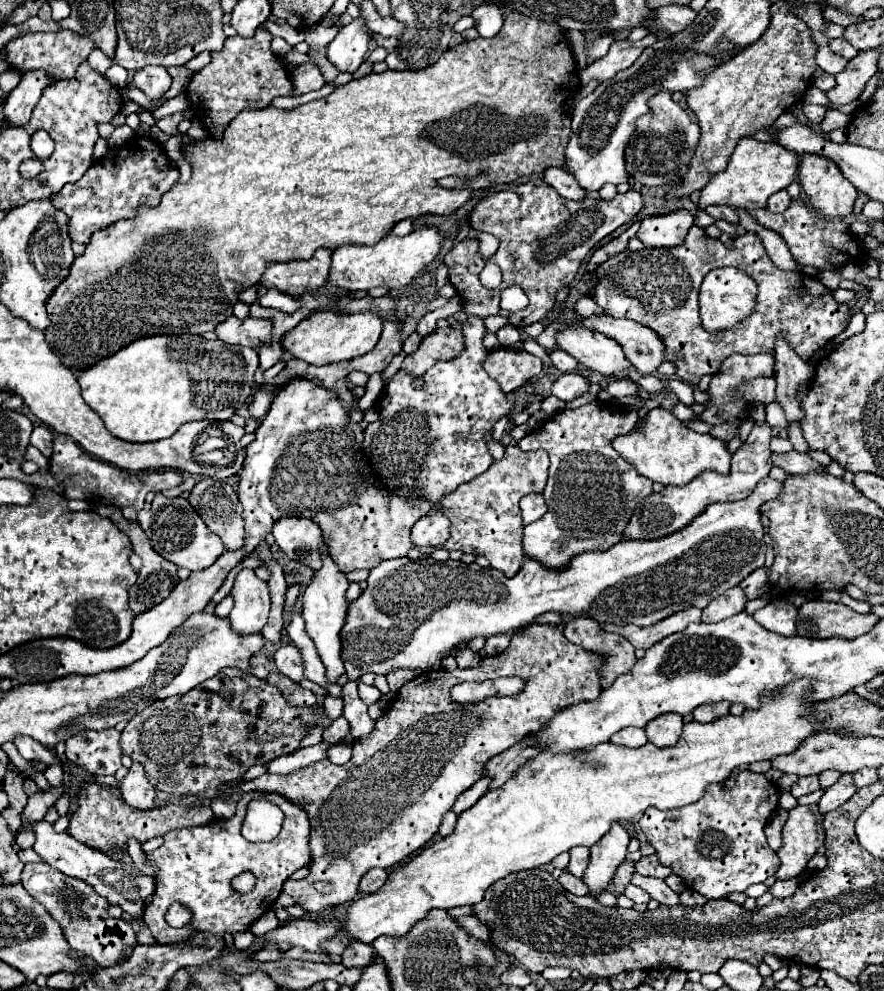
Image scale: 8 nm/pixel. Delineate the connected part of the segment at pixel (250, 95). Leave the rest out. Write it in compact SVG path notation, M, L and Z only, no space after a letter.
M257 28L253 38L227 38L219 52L211 52L211 62L193 74L187 86L187 98L193 102L195 114L203 120L213 138L223 138L223 130L241 110L267 108L275 96L291 96L291 76L273 54L271 38L273 36L265 28Z

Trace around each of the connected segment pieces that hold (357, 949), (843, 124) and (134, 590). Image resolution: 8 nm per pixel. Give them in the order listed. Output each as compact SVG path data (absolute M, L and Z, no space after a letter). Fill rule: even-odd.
M353 942L343 952L343 966L345 968L367 968L375 962L373 948L361 942Z
M829 110L827 116L825 116L825 120L821 122L821 130L823 132L831 132L835 128L847 128L849 120L851 120L849 114L843 114L839 110Z
M99 506L95 512L97 512L99 516L103 516L103 518L109 518L113 524L117 524L117 528L129 536L131 546L133 546L133 552L143 558L143 566L141 566L141 570L139 570L139 578L137 578L137 582L129 588L129 608L133 610L133 614L135 614L135 616L137 616L137 614L143 614L143 612L151 610L153 606L161 604L161 602L171 594L171 590L177 586L177 582L179 582L179 578L177 578L177 566L175 566L173 562L161 558L161 556L149 546L149 540L145 538L141 526L137 526L135 522L125 520L115 506Z

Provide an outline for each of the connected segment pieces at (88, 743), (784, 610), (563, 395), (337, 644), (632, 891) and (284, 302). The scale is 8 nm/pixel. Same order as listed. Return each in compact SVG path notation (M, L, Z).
M83 730L65 740L65 756L69 762L85 768L95 776L115 774L121 768L119 732L107 730Z
M781 598L771 600L765 608L757 610L753 618L767 630L777 632L781 636L793 636L797 632L797 608Z
M577 372L573 374L563 374L555 380L555 384L551 386L551 392L553 396L561 398L563 402L569 402L569 400L575 400L579 396L583 396L589 388L589 380Z
M323 546L323 568L315 572L313 582L303 592L303 620L305 620L305 630L309 638L315 642L317 654L325 666L325 676L329 684L335 684L337 678L345 672L341 660L341 628L345 624L345 614L347 614L347 602L345 602L347 586L349 582L345 574L329 558L327 546Z
M629 884L627 886L627 890L623 892L629 900L633 900L635 904L647 904L651 898L649 898L649 894L645 894L645 890L641 890L641 888L637 888L637 886L633 886L633 884Z
M268 289L258 300L263 307L276 308L286 313L293 313L300 306L299 302L276 289Z

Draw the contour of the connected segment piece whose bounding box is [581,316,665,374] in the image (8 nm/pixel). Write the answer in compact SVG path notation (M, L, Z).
M591 316L581 318L581 324L601 330L605 336L617 340L625 352L625 358L641 374L653 374L665 358L665 346L661 346L661 340L657 336L653 336L653 330L633 320L613 316Z

